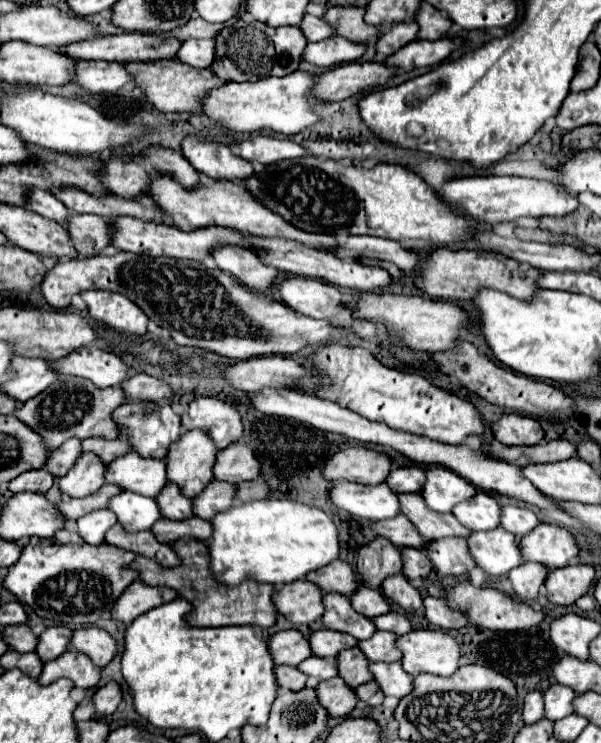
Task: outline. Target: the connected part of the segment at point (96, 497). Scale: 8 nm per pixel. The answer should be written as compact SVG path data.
M105 484L103 488L99 488L99 492L95 492L91 496L85 496L85 498L79 498L79 500L77 498L67 498L67 500L59 502L57 504L57 510L63 514L63 518L67 522L73 524L77 518L81 518L81 516L85 516L85 514L89 514L93 510L105 508L105 504L109 502L107 498L109 496L115 496L119 492L121 492L119 488L115 488L111 484Z

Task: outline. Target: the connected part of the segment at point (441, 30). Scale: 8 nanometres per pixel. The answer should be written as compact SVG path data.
M421 2L419 12L415 14L413 20L419 24L419 38L421 40L439 40L451 28L451 20L427 2Z

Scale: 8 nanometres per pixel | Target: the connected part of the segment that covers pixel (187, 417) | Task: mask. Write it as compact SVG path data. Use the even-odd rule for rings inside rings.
M195 398L181 414L183 430L205 430L213 444L221 450L241 438L241 416L233 404L217 398Z

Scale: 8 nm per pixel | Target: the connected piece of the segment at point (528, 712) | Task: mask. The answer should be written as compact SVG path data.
M535 690L525 696L523 720L525 720L525 724L535 724L541 718L543 718L543 694Z

